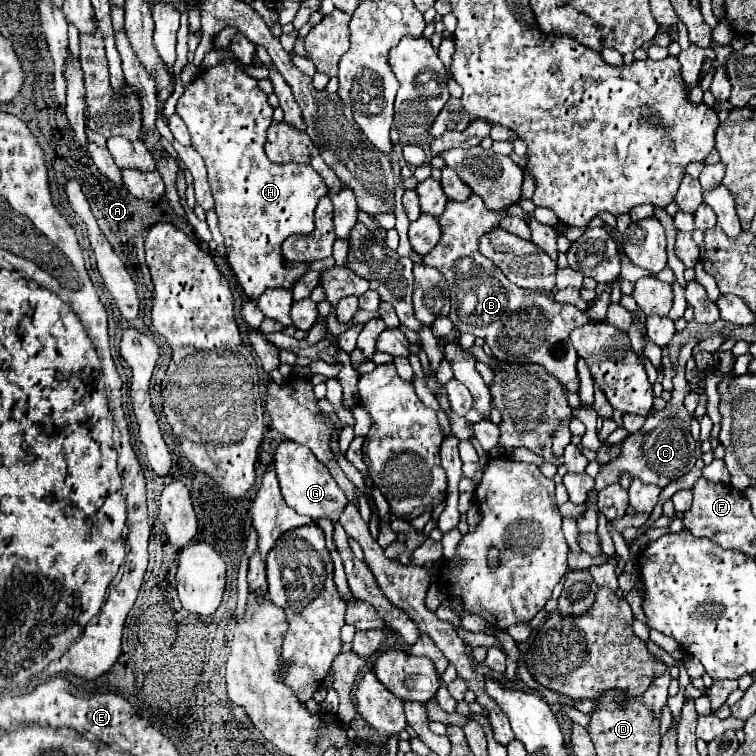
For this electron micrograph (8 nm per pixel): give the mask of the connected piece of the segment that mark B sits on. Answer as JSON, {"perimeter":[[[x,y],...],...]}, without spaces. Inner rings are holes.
{"perimeter":[[[476,194],[464,202],[448,202],[444,214],[438,218],[442,226],[442,238],[440,242],[424,256],[424,262],[442,270],[446,282],[450,284],[450,300],[452,300],[452,310],[450,310],[450,320],[456,324],[460,332],[470,332],[478,338],[484,338],[484,342],[492,348],[492,354],[498,362],[504,364],[542,364],[550,376],[560,380],[568,390],[578,392],[578,372],[576,372],[576,350],[572,348],[572,342],[568,338],[570,330],[576,326],[592,322],[582,310],[578,310],[574,304],[560,304],[554,300],[554,294],[546,292],[532,292],[532,290],[522,290],[514,286],[498,266],[490,264],[488,258],[484,258],[478,250],[478,238],[486,234],[488,230],[496,228],[500,220],[504,218],[502,212],[488,210]]]}

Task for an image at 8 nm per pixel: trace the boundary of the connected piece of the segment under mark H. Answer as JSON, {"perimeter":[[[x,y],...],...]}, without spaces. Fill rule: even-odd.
{"perimeter":[[[228,58],[214,68],[200,72],[200,76],[186,86],[184,96],[176,104],[176,114],[188,126],[192,148],[204,158],[208,168],[214,212],[218,216],[218,228],[226,246],[226,260],[238,280],[238,286],[250,300],[260,298],[270,288],[292,290],[292,286],[306,274],[308,262],[290,264],[284,260],[282,242],[292,234],[310,236],[314,232],[314,210],[318,200],[326,194],[324,180],[310,166],[294,162],[272,164],[264,154],[262,142],[266,142],[266,130],[272,124],[272,112],[274,110],[268,104],[268,96],[258,88],[258,82],[250,78],[238,62]]]}

